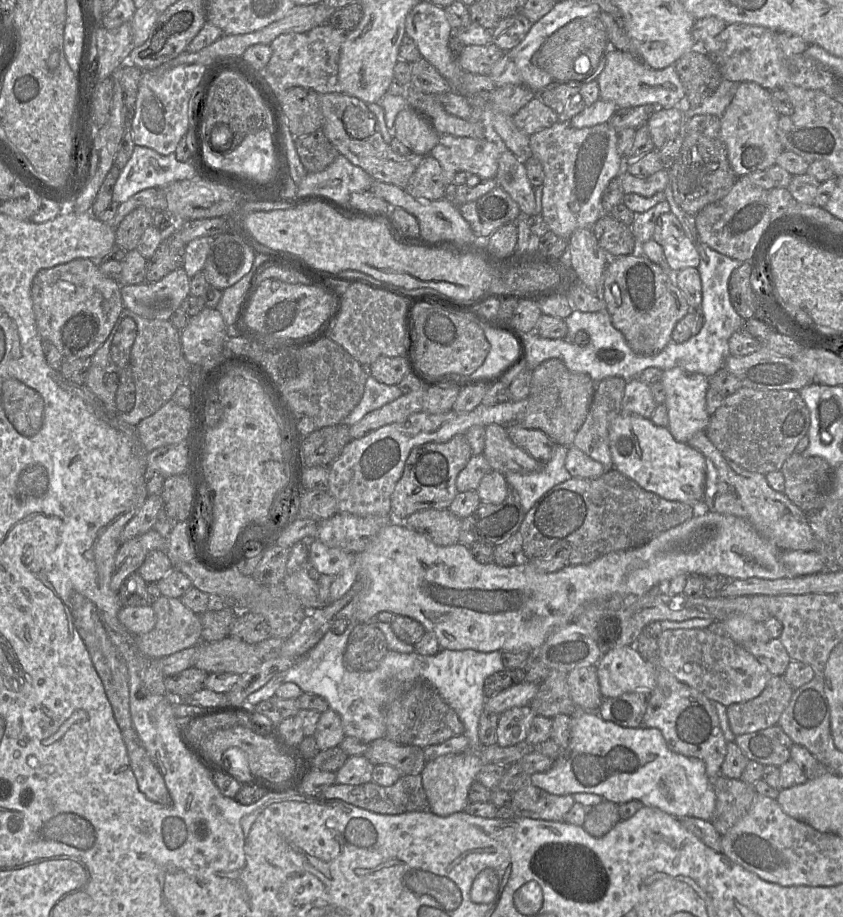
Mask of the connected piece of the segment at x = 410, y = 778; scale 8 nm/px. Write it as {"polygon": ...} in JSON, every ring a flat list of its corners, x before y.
{"polygon":[[421,774,402,775,391,786,380,786,373,781,359,785,336,783,323,791,320,796,325,799,342,800,378,814,397,815,407,812,424,812,430,810,429,802,422,785]]}

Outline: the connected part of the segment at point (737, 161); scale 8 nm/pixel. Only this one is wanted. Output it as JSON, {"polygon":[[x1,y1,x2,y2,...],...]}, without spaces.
{"polygon":[[741,82,736,93,721,116,720,140,727,150,730,167,737,177,763,171,776,164,776,159,784,150,778,137,780,115,775,110,771,91,755,82]]}

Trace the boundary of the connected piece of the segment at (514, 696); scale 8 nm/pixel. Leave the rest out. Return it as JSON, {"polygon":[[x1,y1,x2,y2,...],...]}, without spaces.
{"polygon":[[530,682,512,685,493,696,487,697,484,710,500,715,511,708,527,706,536,696,538,687,538,684]]}

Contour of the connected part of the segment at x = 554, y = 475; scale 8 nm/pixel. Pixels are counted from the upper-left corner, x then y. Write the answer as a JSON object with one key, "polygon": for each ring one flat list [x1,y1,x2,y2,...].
{"polygon":[[555,445,552,458,542,463,541,468,535,472,504,473,507,484,518,494,525,514,551,488,572,478,565,467,567,450,565,446]]}

